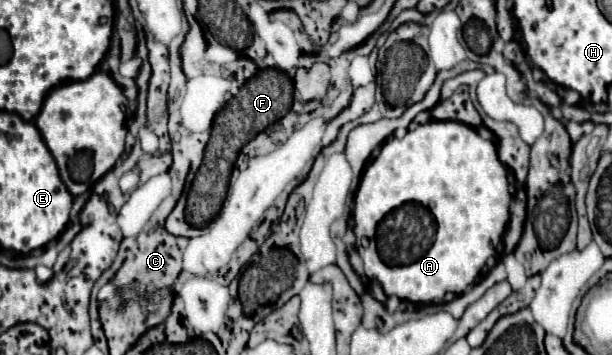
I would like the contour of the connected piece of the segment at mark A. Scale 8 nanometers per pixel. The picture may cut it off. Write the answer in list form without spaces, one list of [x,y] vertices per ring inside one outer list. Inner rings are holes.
[[[430,121],[426,125],[418,125],[414,131],[408,131],[402,139],[396,139],[396,137],[390,137],[378,157],[366,167],[362,179],[360,179],[360,187],[356,191],[356,199],[354,199],[354,235],[356,235],[356,251],[358,255],[362,257],[364,261],[364,271],[366,271],[366,277],[368,279],[374,279],[378,281],[378,285],[384,289],[384,293],[388,297],[396,295],[398,299],[402,301],[410,301],[410,303],[432,303],[432,301],[442,301],[446,291],[454,293],[454,295],[460,295],[466,291],[468,285],[472,285],[476,281],[476,277],[480,275],[482,267],[486,265],[486,261],[496,253],[496,247],[498,243],[502,241],[502,235],[504,235],[504,229],[506,229],[506,223],[508,223],[508,207],[510,207],[510,193],[508,193],[508,177],[506,177],[506,167],[498,161],[498,153],[496,153],[496,147],[492,141],[486,141],[482,139],[476,129],[464,125],[464,123],[456,123],[456,121]],[[406,203],[420,203],[424,205],[430,215],[434,217],[434,225],[382,225],[382,221],[390,215],[390,213],[396,213],[402,205]]]

